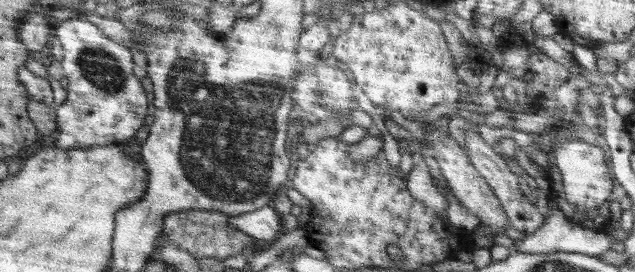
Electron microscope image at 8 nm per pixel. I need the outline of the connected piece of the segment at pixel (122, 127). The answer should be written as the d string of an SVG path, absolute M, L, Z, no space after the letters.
M71 18L53 27L64 50L61 62L68 79L66 100L57 107L60 136L56 148L70 150L121 144L134 136L146 118L146 90L132 74L130 50L104 35L86 18Z

